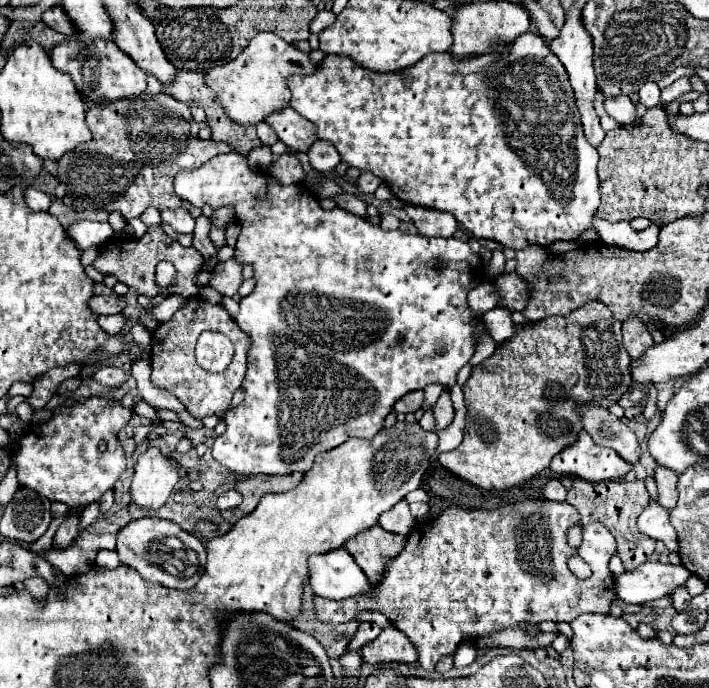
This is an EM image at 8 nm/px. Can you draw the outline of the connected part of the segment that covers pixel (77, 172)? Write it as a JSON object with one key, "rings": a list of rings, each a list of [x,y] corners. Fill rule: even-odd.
{"rings":[[[142,95],[132,101],[108,101],[104,105],[96,105],[88,109],[86,123],[92,131],[92,141],[80,145],[76,151],[68,153],[58,161],[58,181],[68,187],[68,195],[74,197],[76,209],[106,209],[120,211],[126,219],[140,217],[146,207],[156,209],[174,209],[180,207],[182,201],[174,193],[174,175],[184,169],[196,169],[204,165],[208,159],[220,153],[230,153],[232,147],[228,143],[202,141],[198,137],[198,125],[192,119],[190,107],[186,103],[176,101],[172,95]]]}

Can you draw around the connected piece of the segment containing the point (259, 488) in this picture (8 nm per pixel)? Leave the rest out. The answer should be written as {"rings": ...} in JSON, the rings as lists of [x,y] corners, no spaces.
{"rings":[[[292,473],[292,475],[256,475],[256,477],[248,477],[244,481],[238,481],[236,491],[240,491],[240,495],[244,497],[244,501],[222,513],[222,519],[228,521],[230,525],[234,525],[242,515],[248,515],[256,509],[260,497],[264,493],[282,493],[282,491],[290,491],[292,487],[296,487],[302,479],[302,473]]]}

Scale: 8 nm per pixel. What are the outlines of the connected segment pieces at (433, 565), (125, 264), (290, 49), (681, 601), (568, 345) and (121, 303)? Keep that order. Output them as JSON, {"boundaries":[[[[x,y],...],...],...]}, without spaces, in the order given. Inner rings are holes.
{"boundaries":[[[[524,501],[516,509],[468,511],[462,507],[448,507],[438,519],[420,523],[408,535],[404,551],[392,559],[384,581],[372,589],[370,595],[358,595],[342,601],[328,601],[316,597],[316,617],[324,623],[348,623],[356,619],[360,609],[380,611],[400,629],[418,651],[418,665],[434,671],[444,655],[454,655],[462,641],[480,641],[504,627],[524,629],[528,635],[538,635],[540,621],[570,623],[582,613],[608,613],[616,599],[614,577],[608,569],[610,557],[616,553],[616,541],[602,523],[588,523],[582,527],[582,545],[570,547],[566,533],[572,525],[580,525],[580,513],[568,503],[556,501]],[[580,555],[592,569],[588,579],[578,579],[568,569],[568,559]]],[[[148,227],[148,233],[134,241],[134,239],[122,239],[122,237],[116,237],[116,239],[110,239],[100,257],[92,263],[100,273],[104,275],[114,275],[118,281],[126,283],[128,289],[130,289],[130,295],[148,295],[148,297],[156,297],[160,295],[160,287],[156,285],[156,279],[154,279],[154,269],[160,261],[170,261],[174,267],[176,267],[176,279],[170,287],[170,293],[176,293],[176,295],[182,295],[182,297],[194,297],[198,295],[198,287],[194,283],[194,277],[196,277],[196,271],[202,267],[202,255],[194,249],[194,247],[182,247],[176,239],[168,237],[164,233],[162,227]]],[[[258,33],[234,61],[208,69],[206,83],[218,95],[218,103],[236,123],[254,125],[266,121],[270,113],[288,107],[288,77],[310,75],[314,71],[316,67],[306,53],[282,41],[274,33]]],[[[684,587],[676,589],[676,591],[674,591],[674,595],[672,595],[672,601],[674,601],[674,609],[676,609],[676,611],[684,611],[684,609],[688,607],[690,599],[692,599],[692,595],[690,595],[690,593],[688,593]]],[[[590,301],[584,307],[572,311],[570,315],[566,315],[566,317],[562,317],[562,315],[556,317],[554,315],[554,317],[548,317],[548,319],[536,323],[536,325],[516,325],[514,337],[510,337],[508,341],[504,341],[502,345],[498,345],[498,349],[494,351],[492,357],[488,357],[486,361],[482,361],[480,365],[476,365],[472,369],[472,375],[470,375],[468,383],[464,385],[464,397],[466,397],[466,409],[468,409],[466,429],[464,429],[464,441],[456,449],[452,449],[448,453],[442,453],[438,457],[440,465],[446,467],[448,471],[452,471],[454,475],[462,477],[464,481],[480,487],[480,489],[508,489],[508,487],[516,487],[522,481],[532,479],[540,471],[544,471],[550,465],[552,457],[556,453],[560,453],[562,449],[570,447],[578,439],[578,433],[584,429],[582,417],[578,413],[580,407],[586,407],[586,405],[598,405],[598,407],[606,405],[608,407],[610,403],[620,401],[620,397],[630,389],[630,385],[632,385],[632,377],[630,377],[630,363],[632,363],[632,359],[630,359],[628,351],[622,345],[622,331],[620,331],[620,327],[622,325],[612,317],[612,311],[608,307],[604,307],[600,301]]],[[[94,295],[90,299],[90,309],[98,315],[114,315],[114,313],[122,313],[126,307],[126,301],[120,299],[118,295],[110,295],[110,297],[104,297],[104,295]]]]}

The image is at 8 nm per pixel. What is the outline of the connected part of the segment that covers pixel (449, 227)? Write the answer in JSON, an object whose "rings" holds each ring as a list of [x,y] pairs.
{"rings":[[[422,209],[422,223],[418,223],[418,233],[422,237],[454,237],[458,231],[458,221],[452,213],[436,211],[436,209]]]}

